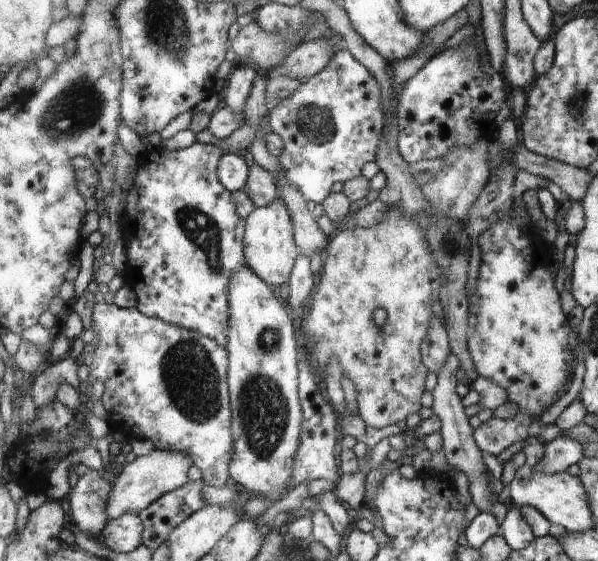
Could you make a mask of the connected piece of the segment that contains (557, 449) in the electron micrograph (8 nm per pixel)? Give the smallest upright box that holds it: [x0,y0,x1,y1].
[534,435,582,475]

